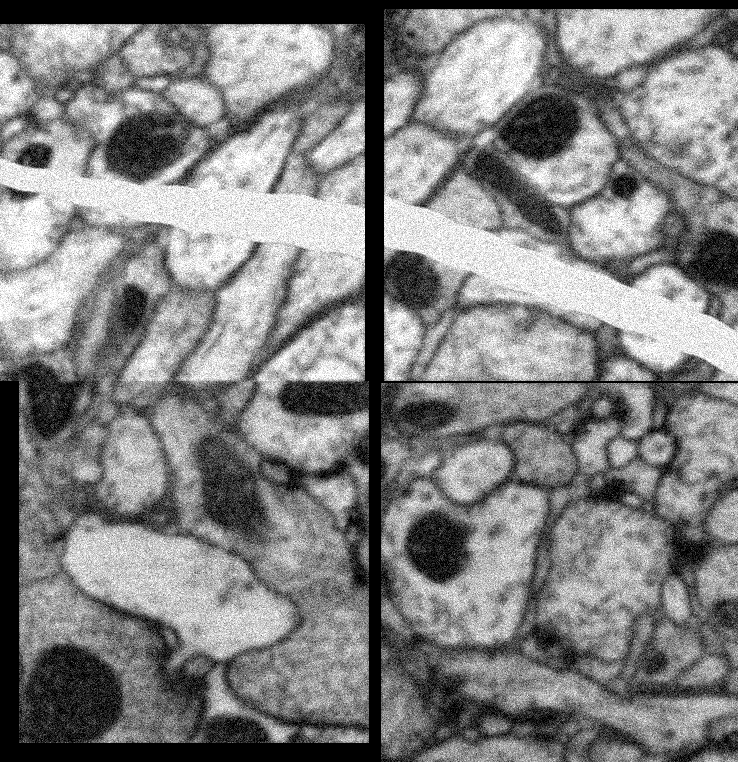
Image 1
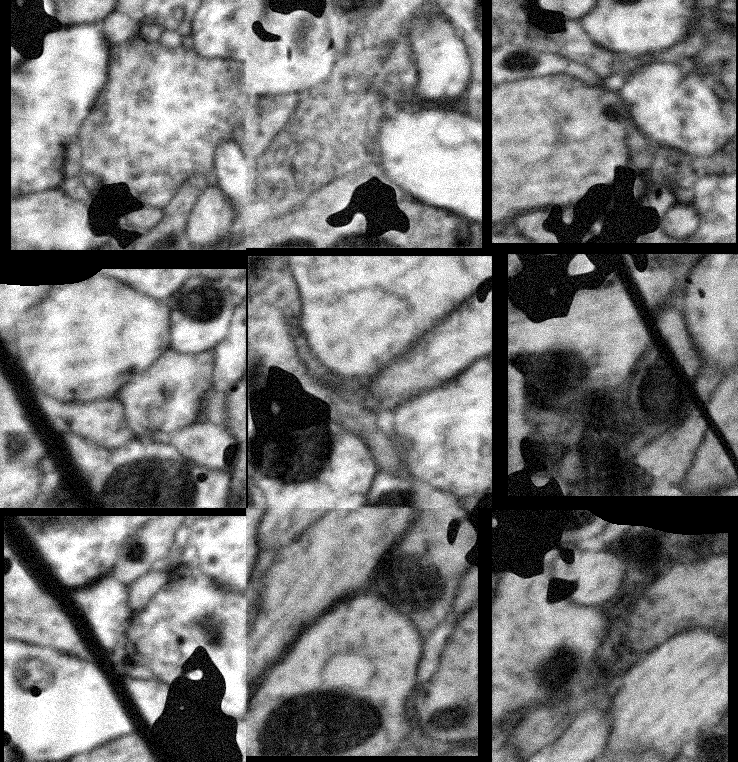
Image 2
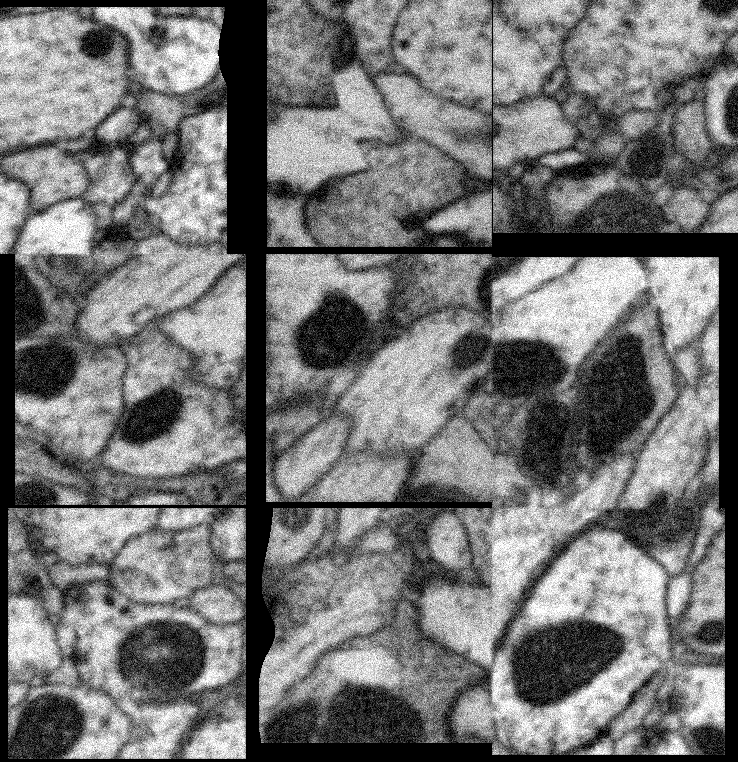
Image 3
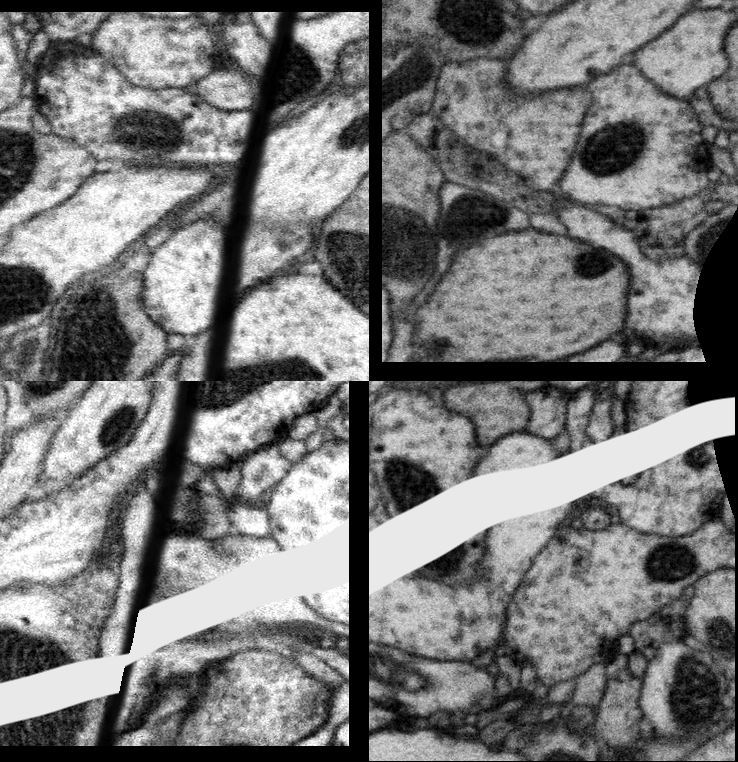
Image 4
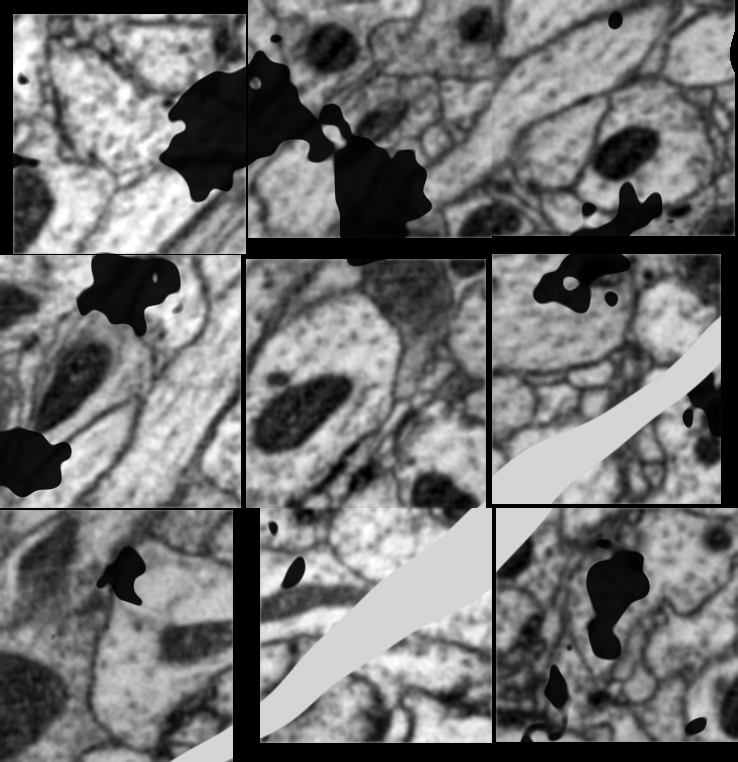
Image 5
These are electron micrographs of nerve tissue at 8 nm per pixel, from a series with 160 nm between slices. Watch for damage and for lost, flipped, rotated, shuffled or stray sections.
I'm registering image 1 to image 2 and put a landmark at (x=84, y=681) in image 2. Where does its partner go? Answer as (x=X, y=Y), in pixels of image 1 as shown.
(x=254, y=583)

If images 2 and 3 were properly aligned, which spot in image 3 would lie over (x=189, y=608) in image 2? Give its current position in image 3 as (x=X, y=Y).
(x=464, y=6)

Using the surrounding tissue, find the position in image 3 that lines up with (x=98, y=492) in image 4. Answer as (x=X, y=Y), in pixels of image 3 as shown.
(x=417, y=545)

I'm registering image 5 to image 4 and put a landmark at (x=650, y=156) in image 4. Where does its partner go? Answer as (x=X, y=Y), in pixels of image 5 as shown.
(x=656, y=160)

